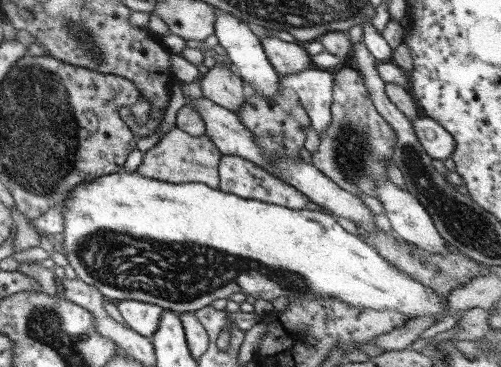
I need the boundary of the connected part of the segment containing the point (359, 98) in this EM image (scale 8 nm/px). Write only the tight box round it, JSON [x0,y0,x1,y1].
[312,64,397,196]

